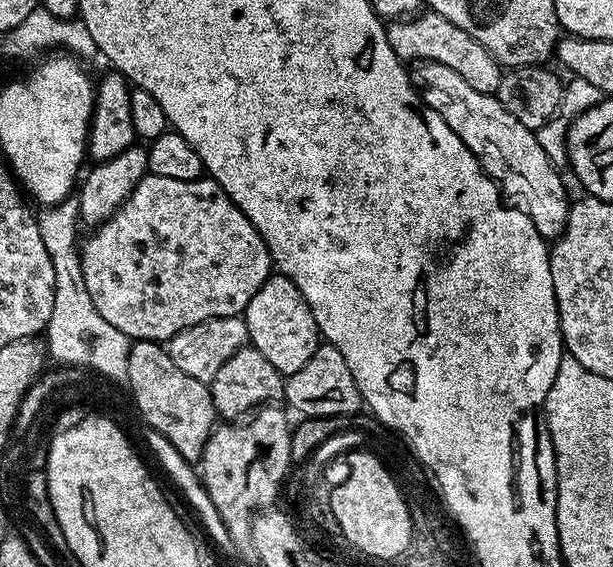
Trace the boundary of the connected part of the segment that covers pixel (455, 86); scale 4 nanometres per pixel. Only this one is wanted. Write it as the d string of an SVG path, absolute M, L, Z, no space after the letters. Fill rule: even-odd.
M421 60L414 66L417 67L412 67L411 78L422 103L431 107L437 117L453 129L453 134L459 136L462 147L476 157L485 167L486 175L508 197L510 194L511 197L518 198L513 200L520 203L542 238L560 238L571 202L570 199L565 199L565 182L553 167L556 166L554 159L541 149L536 133L521 124L493 94L476 90L447 64Z

